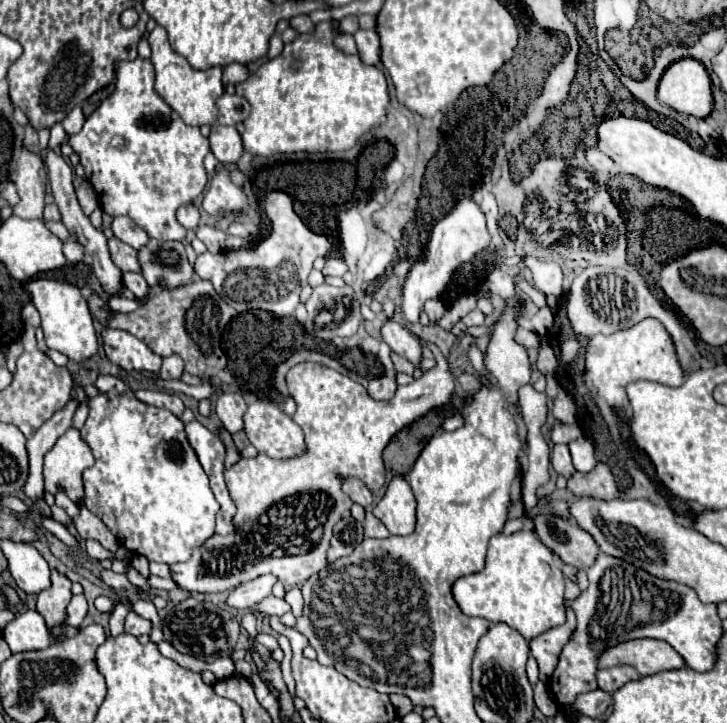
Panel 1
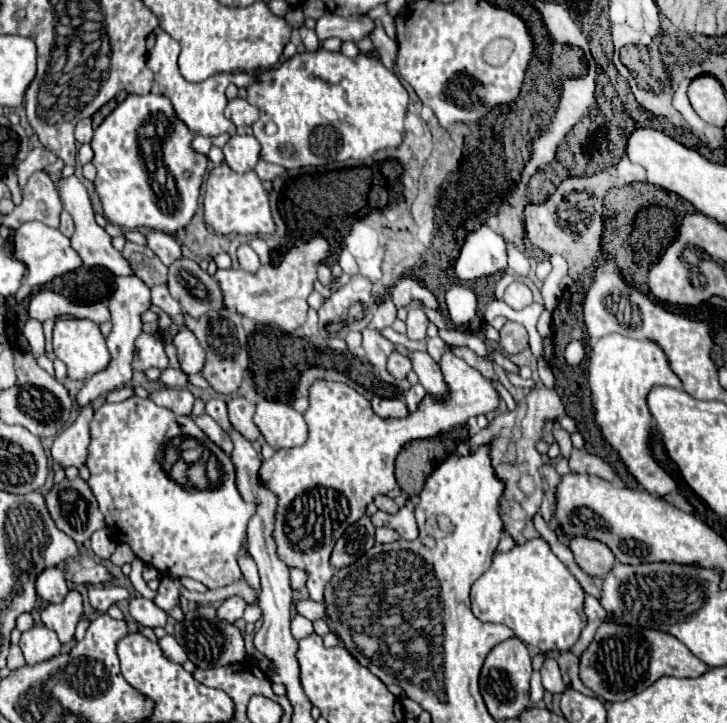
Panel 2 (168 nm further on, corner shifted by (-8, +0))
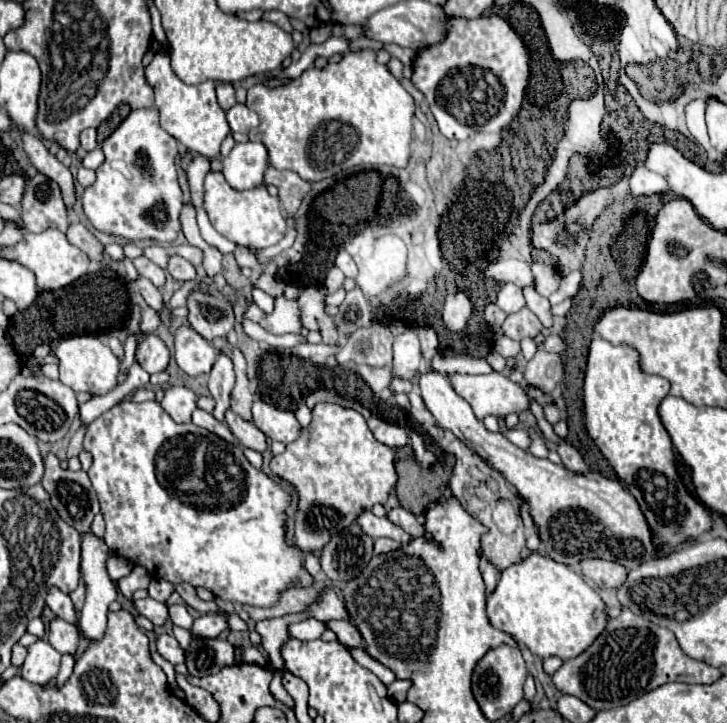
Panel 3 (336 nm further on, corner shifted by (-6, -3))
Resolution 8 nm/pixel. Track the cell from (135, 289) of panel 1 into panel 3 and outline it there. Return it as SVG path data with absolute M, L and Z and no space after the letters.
M180 325L176 329L174 339L176 339L174 341L176 363L184 373L192 377L210 373L212 363L216 359L216 351L206 339L202 339L192 327L186 327L186 325Z

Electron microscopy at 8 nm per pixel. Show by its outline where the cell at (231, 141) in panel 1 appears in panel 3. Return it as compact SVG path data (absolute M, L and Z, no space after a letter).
M246 141L246 143L236 143L236 147L230 151L228 157L222 159L224 163L224 177L226 181L238 189L252 189L262 185L262 175L264 169L268 167L268 153L262 143Z

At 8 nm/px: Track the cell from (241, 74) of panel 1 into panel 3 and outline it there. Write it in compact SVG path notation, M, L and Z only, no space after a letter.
M218 83L216 85L216 95L218 95L218 103L220 107L226 111L232 105L236 105L236 97L234 97L234 87L230 83Z

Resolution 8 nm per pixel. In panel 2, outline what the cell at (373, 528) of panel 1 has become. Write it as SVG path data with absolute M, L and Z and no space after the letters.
M376 528L376 542L378 544L396 542L396 540L400 540L400 536L394 530L390 530L390 528Z

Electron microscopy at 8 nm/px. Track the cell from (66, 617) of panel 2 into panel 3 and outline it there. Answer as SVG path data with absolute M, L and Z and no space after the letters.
M54 617L48 625L48 641L60 653L76 653L78 627L74 623L64 621L62 617Z

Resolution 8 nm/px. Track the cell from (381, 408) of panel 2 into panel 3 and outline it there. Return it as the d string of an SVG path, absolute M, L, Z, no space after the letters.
M372 415L372 417L368 419L368 427L370 427L370 431L374 433L374 437L376 437L380 443L388 445L388 447L398 449L398 447L406 445L406 441L408 441L408 431L406 431L406 427L402 427L402 425L398 425L398 423L392 423L392 421L384 421L384 419L376 417L376 415Z

